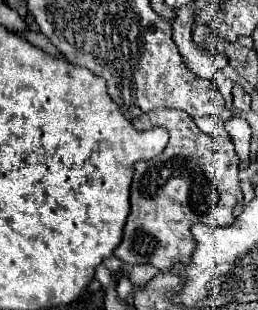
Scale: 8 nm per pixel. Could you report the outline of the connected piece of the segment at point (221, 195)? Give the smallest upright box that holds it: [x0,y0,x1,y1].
[114,109,242,273]

